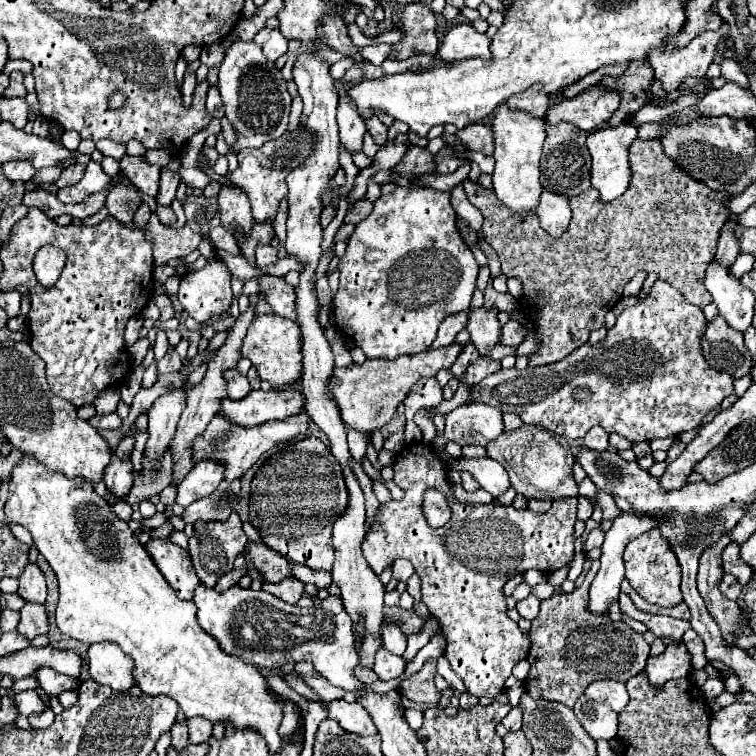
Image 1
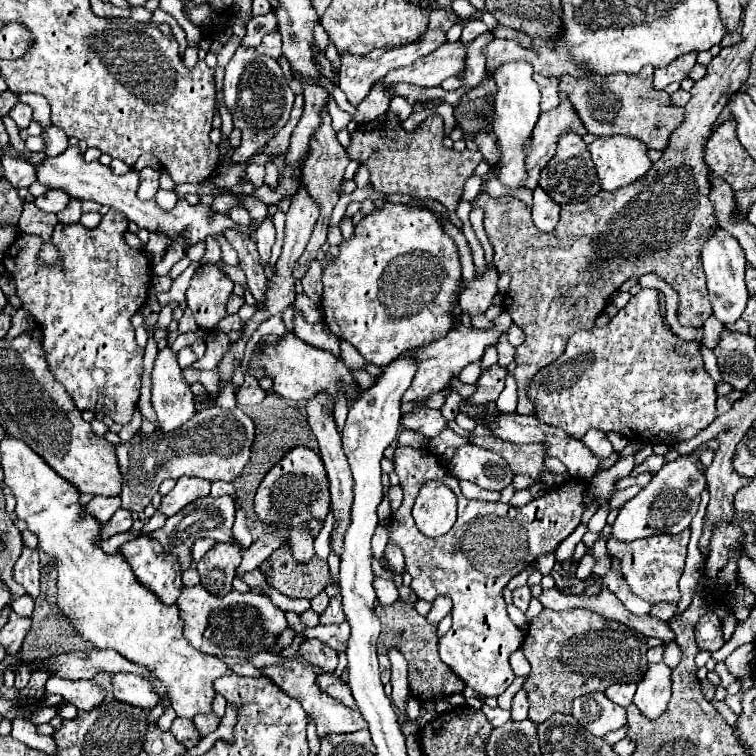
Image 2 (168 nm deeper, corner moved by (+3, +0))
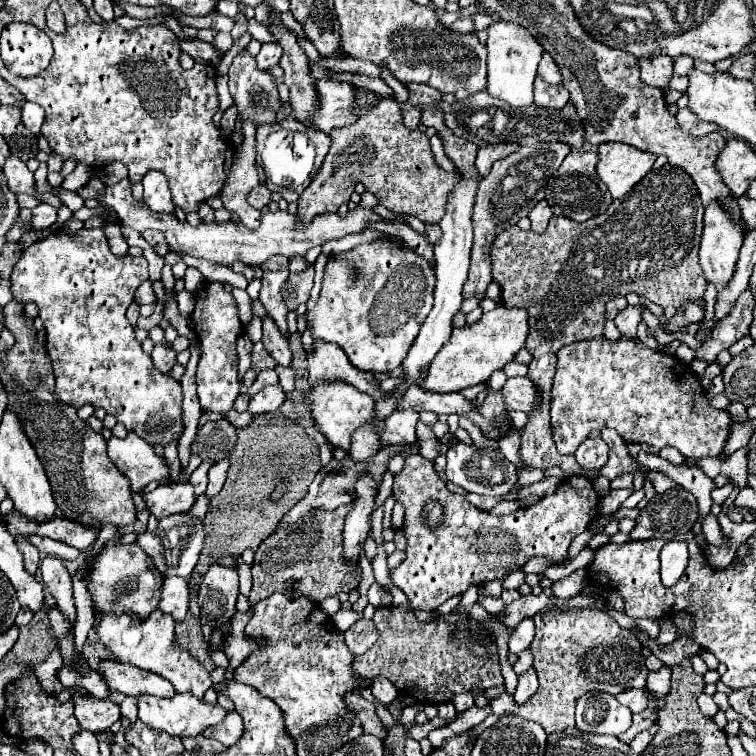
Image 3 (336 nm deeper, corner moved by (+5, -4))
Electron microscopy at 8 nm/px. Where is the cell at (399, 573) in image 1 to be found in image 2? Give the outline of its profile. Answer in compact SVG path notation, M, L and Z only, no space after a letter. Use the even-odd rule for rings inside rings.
M389 542L387 548L385 548L385 556L389 560L389 564L397 570L397 574L403 574L405 572L405 564L403 564L403 552L401 552L401 546L395 544L395 542Z

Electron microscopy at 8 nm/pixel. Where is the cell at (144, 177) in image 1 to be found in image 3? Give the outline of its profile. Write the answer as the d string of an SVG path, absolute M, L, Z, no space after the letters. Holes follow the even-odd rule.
M149 170L147 176L143 176L143 200L153 212L173 212L173 202L171 202L171 192L167 188L167 178L165 174L157 170Z

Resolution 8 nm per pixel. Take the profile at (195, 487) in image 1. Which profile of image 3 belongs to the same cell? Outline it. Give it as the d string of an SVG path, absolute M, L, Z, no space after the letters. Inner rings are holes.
M191 482L159 484L153 492L145 494L149 512L161 520L175 512L189 512L195 504L195 490Z

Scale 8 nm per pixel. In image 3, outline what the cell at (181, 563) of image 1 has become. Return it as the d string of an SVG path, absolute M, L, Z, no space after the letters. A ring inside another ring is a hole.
M133 542L125 546L105 546L105 550L95 558L93 568L91 568L89 590L93 594L93 608L103 610L103 612L133 610L139 616L147 616L159 606L163 580L165 576L157 572L153 560L139 544Z

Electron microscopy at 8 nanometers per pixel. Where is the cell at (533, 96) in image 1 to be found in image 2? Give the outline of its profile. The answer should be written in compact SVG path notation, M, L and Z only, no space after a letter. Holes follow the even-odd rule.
M537 76L537 84L541 88L541 112L553 110L561 102L561 100L557 100L557 96L559 96L559 78Z

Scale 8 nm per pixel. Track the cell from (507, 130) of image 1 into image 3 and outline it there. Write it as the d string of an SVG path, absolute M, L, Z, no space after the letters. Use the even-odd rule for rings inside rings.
M493 22L487 28L487 92L513 108L527 108L533 104L533 80L537 76L537 64L543 48L525 30L511 22Z

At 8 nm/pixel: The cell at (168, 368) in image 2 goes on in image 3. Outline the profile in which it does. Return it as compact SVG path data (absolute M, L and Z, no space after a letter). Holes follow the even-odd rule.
M155 346L151 352L153 364L161 374L171 374L171 368L175 366L175 350L167 346Z

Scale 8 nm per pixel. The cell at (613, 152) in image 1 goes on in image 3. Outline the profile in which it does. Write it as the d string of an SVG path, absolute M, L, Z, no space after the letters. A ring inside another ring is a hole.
M607 142L599 146L597 174L607 184L613 198L627 194L651 168L657 156L629 144Z

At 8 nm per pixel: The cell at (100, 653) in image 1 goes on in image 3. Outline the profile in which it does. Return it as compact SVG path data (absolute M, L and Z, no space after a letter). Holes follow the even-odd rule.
M139 694L135 698L137 698L137 708L139 708L139 720L151 728L165 730L167 734L173 734L173 736L197 736L207 726L219 724L223 720L223 716L227 714L219 704L209 706L207 702L195 698L193 694L175 694L169 700L167 698L155 698L151 694Z

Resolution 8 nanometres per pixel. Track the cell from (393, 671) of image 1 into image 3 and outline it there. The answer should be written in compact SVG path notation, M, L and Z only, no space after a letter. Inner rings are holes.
M377 676L373 680L373 696L381 702L381 704L391 704L397 698L397 688L393 686L393 682L389 682L385 676Z

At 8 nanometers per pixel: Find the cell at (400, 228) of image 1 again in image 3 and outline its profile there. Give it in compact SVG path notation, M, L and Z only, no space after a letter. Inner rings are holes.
M385 236L367 244L359 244L353 250L339 252L329 258L323 274L323 288L319 300L307 320L313 328L313 338L339 344L349 356L351 364L367 372L389 372L403 362L407 346L419 334L419 326L425 322L427 314L433 308L433 290L435 290L435 270L433 266L415 252L415 248L403 248L395 238Z

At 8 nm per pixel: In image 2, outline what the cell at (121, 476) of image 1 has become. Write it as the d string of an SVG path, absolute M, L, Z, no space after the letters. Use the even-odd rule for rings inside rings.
M95 496L87 506L85 506L85 512L93 518L97 518L97 522L105 524L113 514L115 510L121 506L121 500L119 496Z

